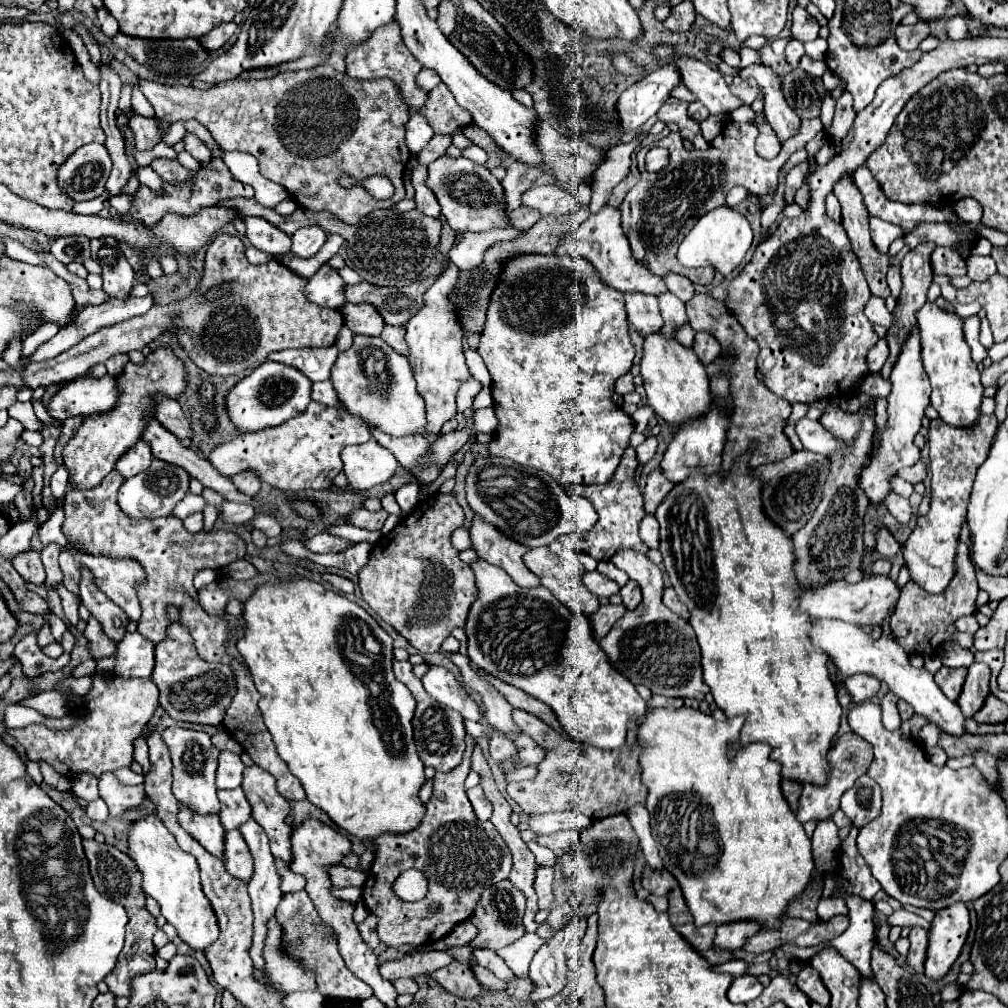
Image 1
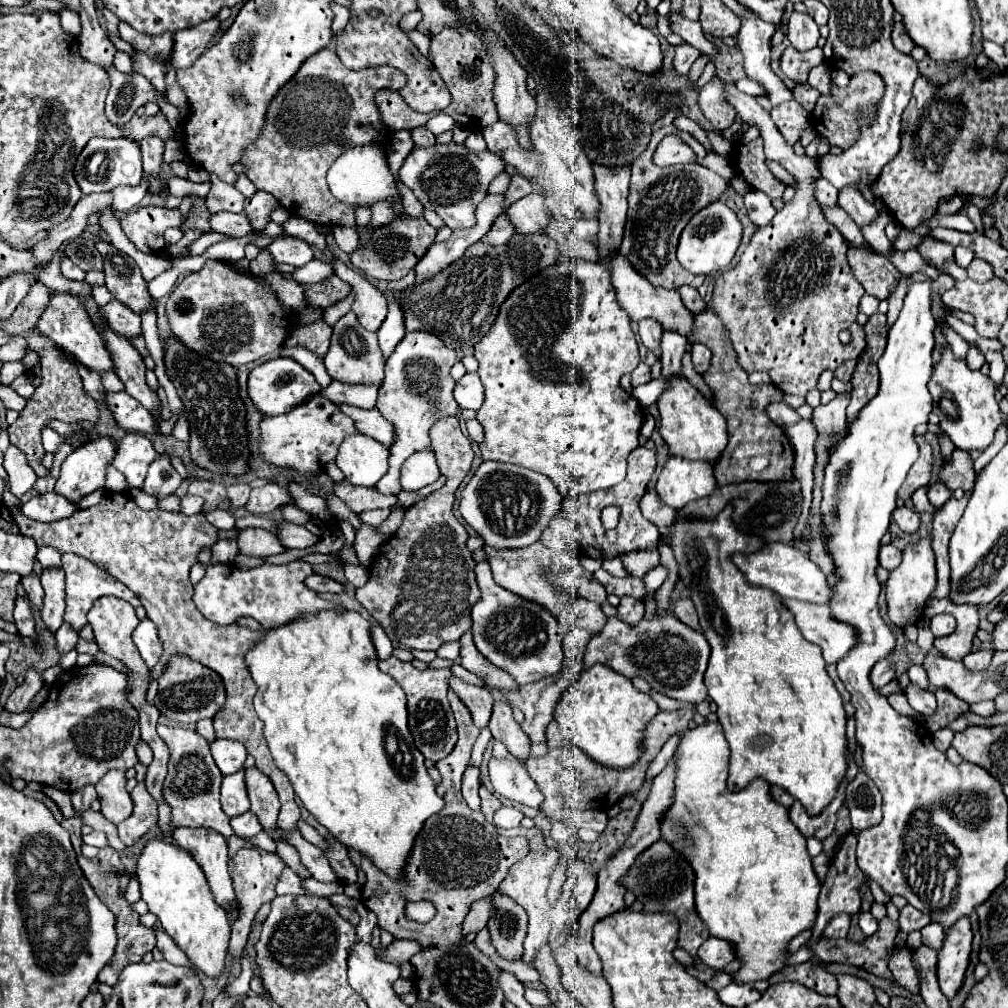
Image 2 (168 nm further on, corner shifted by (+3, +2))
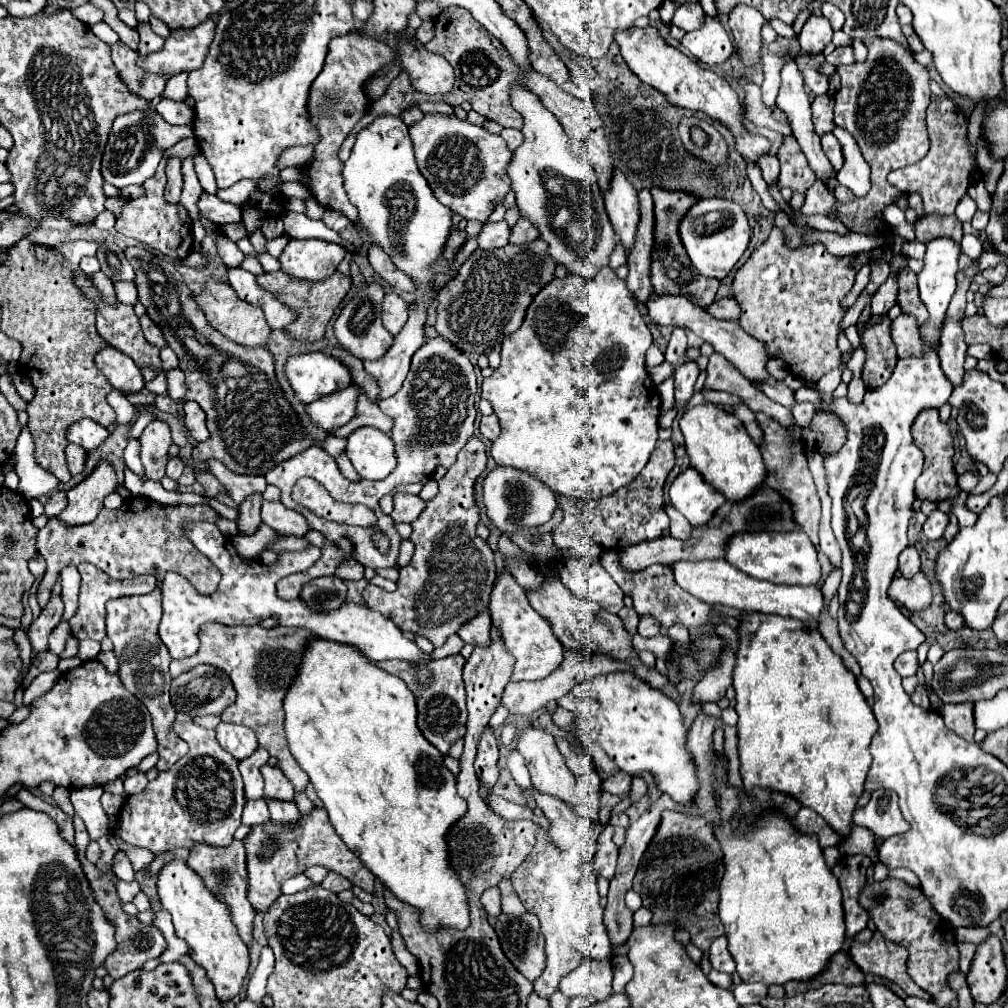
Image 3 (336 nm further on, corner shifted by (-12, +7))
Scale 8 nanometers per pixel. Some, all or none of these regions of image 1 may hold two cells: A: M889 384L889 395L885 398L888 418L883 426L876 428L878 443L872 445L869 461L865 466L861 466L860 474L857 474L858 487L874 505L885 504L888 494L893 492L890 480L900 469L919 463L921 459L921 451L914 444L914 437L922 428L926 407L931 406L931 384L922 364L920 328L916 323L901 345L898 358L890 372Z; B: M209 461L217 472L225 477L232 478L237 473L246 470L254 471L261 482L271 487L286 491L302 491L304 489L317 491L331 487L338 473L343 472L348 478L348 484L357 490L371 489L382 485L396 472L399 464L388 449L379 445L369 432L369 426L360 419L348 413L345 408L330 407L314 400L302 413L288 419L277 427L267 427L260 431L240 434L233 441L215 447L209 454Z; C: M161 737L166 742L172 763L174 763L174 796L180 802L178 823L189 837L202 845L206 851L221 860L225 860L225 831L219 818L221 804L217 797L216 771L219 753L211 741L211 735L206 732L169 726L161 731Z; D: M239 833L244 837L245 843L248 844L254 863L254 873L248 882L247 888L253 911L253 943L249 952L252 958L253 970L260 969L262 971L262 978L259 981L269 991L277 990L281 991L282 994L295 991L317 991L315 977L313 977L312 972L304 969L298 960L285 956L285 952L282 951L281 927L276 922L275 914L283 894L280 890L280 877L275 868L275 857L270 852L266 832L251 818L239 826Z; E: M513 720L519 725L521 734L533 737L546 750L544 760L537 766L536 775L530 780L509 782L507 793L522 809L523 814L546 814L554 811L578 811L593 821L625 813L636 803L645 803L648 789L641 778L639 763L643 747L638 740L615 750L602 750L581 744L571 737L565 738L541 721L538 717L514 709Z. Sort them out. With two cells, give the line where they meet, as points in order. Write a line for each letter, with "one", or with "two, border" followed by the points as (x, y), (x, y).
A: one
B: two, border (371, 438), (364, 442), (348, 444), (340, 452), (343, 471)
C: two, border (181, 804), (201, 815), (217, 815)
D: two, border (274, 918), (266, 924), (262, 956), (266, 972), (275, 989)
E: one

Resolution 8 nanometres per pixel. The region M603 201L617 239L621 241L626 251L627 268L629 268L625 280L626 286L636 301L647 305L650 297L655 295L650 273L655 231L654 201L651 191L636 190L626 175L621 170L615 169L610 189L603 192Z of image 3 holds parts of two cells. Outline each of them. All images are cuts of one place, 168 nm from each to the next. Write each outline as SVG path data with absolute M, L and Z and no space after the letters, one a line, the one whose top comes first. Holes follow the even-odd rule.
M615 169L610 183L610 189L603 192L606 212L621 241L626 255L633 248L637 235L637 225L640 223L639 191L632 186L621 170Z
M649 190L639 191L639 212L640 223L637 225L637 235L635 243L633 243L632 250L627 255L627 268L629 273L627 275L626 286L636 301L640 301L642 304L647 305L650 297L655 295L653 285L651 281L651 265L652 265L652 253L654 245L654 231L655 231L655 215L654 215L654 201Z

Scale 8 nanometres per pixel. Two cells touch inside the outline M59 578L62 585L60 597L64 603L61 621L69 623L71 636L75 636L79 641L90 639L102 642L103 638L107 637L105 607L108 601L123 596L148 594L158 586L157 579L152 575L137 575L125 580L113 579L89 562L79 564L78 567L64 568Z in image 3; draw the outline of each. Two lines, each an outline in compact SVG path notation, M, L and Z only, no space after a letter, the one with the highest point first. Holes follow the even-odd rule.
M89 562L79 564L77 570L81 574L79 606L75 616L69 620L69 626L71 628L71 636L75 636L79 641L90 639L102 642L103 638L107 637L105 607L108 601L123 596L148 594L148 592L152 592L158 586L157 579L152 577L152 575L137 575L125 580L113 579L99 568L96 568L96 566L89 564Z
M69 566L62 570L59 578L62 585L60 597L64 603L61 621L69 623L69 620L75 616L79 606L81 574L77 567Z

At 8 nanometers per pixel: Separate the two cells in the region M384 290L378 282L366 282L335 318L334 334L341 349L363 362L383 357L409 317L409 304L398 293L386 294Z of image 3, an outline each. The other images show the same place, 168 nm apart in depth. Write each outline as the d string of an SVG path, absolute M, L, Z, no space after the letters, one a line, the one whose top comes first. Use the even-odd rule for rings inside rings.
M366 282L360 292L356 292L350 298L335 318L334 334L341 349L348 351L353 357L363 362L376 361L383 357L394 341L394 337L387 328L384 328L381 320L383 300L387 296L384 290L378 282Z
M389 293L383 300L382 316L384 328L387 328L396 337L404 328L409 317L409 304L398 293Z

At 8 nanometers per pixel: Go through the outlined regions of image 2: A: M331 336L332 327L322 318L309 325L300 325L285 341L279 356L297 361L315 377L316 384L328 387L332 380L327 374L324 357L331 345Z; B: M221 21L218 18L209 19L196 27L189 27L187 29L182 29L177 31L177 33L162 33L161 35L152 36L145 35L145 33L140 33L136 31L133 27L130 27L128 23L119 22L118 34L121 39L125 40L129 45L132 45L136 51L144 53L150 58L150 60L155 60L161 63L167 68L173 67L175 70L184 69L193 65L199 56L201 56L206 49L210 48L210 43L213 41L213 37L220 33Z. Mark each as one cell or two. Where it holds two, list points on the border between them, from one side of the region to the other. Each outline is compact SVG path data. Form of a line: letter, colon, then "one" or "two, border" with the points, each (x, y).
A: two, border (284, 346), (297, 343), (302, 344), (323, 358)
B: two, border (173, 34), (172, 52), (169, 60), (172, 66)

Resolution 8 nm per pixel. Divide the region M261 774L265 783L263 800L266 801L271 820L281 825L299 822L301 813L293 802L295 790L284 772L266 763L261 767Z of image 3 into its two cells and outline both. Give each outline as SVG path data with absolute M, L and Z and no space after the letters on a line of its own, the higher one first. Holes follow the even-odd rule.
M266 763L261 767L261 774L265 783L264 795L281 801L293 801L295 790L284 772Z
M263 797L268 806L271 820L281 825L292 825L300 821L301 813L293 801L281 801L275 798Z

